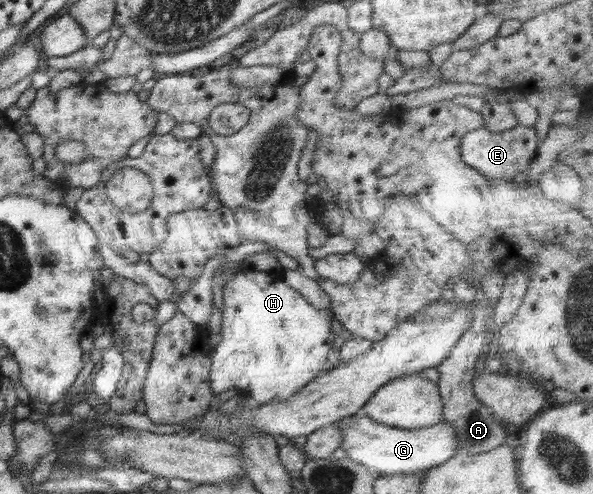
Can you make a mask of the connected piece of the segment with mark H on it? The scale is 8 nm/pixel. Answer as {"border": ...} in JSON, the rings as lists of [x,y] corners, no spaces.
{"border":[[[246,269],[237,272],[236,276],[227,282],[227,285],[223,287],[223,308],[222,311],[222,330],[221,340],[217,346],[214,346],[214,350],[210,355],[212,364],[210,367],[210,384],[212,392],[217,395],[223,391],[235,387],[240,389],[253,399],[257,400],[257,407],[271,403],[276,399],[278,401],[285,401],[292,395],[294,396],[302,387],[305,387],[309,382],[313,381],[319,374],[325,370],[326,359],[328,354],[333,350],[332,331],[331,331],[331,319],[333,313],[329,308],[317,309],[307,302],[295,289],[292,289],[283,280],[272,281],[267,272],[259,270],[247,271]]]}

